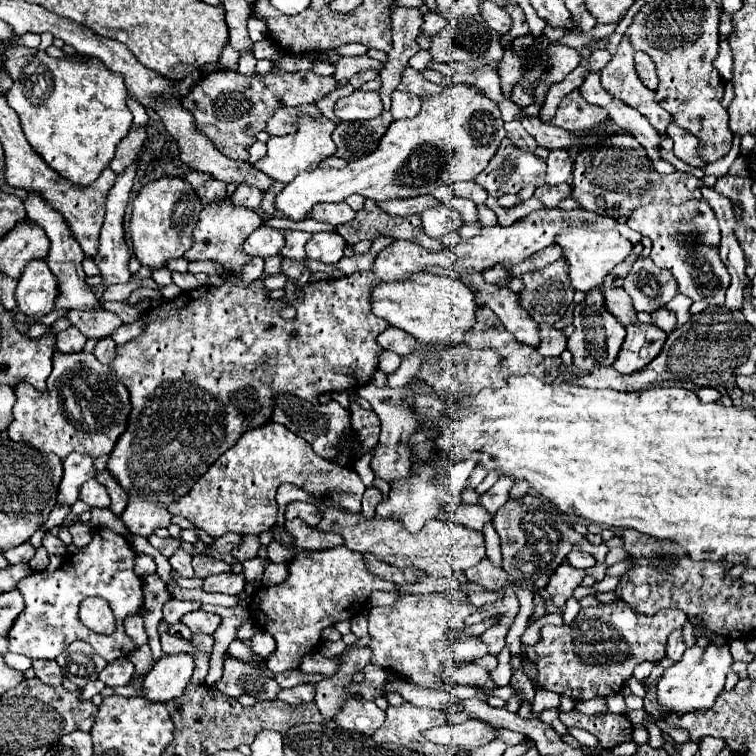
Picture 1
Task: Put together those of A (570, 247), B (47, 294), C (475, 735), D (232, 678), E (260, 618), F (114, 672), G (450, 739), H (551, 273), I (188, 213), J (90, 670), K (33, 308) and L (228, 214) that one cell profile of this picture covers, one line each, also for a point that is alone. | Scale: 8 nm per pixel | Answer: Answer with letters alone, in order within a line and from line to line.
A
B K
C G
D
E
F
H
I
J
L

